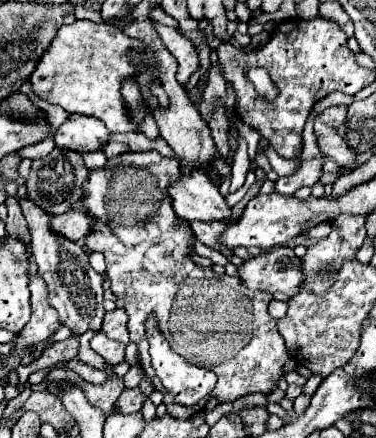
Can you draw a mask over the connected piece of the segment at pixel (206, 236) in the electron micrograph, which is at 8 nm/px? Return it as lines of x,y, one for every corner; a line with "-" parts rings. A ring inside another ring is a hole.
193,221
190,223
190,226
194,235
196,238
198,237
200,242
219,251
225,257
232,255
232,251
223,247
223,245
219,242
220,235
228,226
227,221

